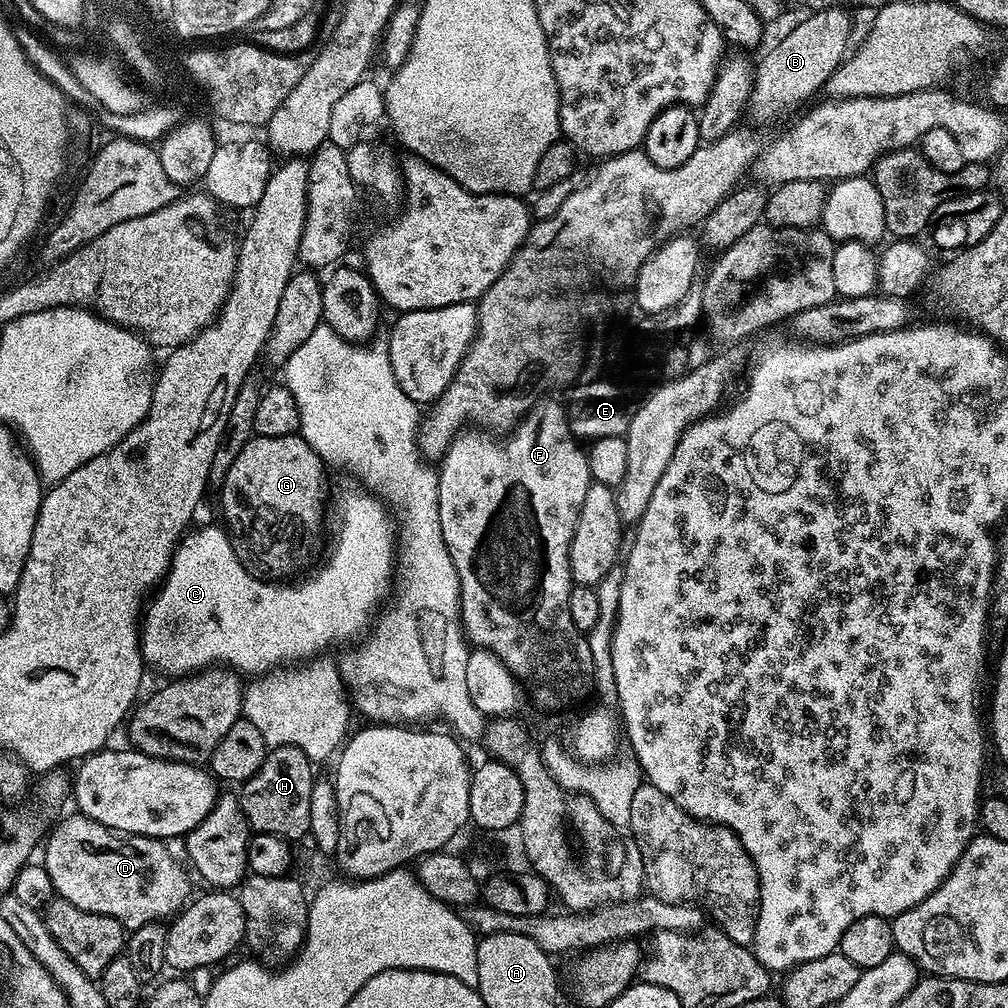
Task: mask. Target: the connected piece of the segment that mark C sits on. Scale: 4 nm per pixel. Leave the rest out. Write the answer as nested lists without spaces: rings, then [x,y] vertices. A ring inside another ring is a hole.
[[[355,487],[346,489],[340,496],[340,529],[336,532],[336,541],[332,544],[332,553],[329,554],[328,561],[317,570],[316,576],[302,581],[301,584],[284,584],[288,582],[267,584],[266,581],[251,576],[248,573],[251,571],[236,556],[236,552],[232,548],[232,541],[223,527],[200,528],[197,532],[189,531],[177,544],[176,551],[172,554],[172,563],[162,583],[155,589],[155,592],[157,591],[156,597],[152,601],[150,601],[151,599],[147,601],[146,611],[142,616],[142,631],[138,636],[143,663],[147,667],[149,664],[150,667],[165,672],[168,678],[183,678],[213,666],[227,666],[237,674],[243,674],[245,677],[248,675],[248,678],[256,678],[261,674],[271,673],[281,666],[288,666],[293,662],[307,662],[313,657],[319,657],[321,654],[328,652],[327,648],[331,644],[336,644],[339,640],[352,640],[365,627],[364,632],[373,623],[374,617],[377,615],[376,604],[382,603],[384,599],[386,599],[385,601],[389,599],[388,583],[393,583],[394,580],[394,557],[398,552],[398,532],[397,529],[392,529],[392,516],[384,509],[386,507],[385,501],[363,487]]]

